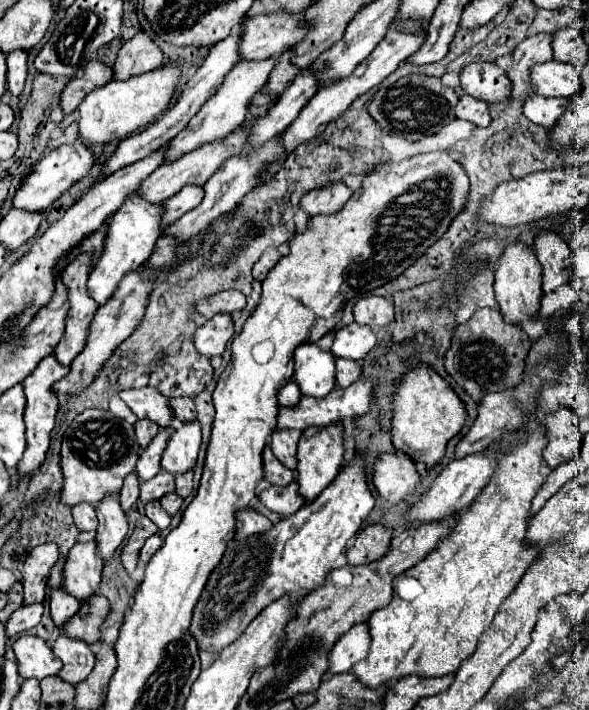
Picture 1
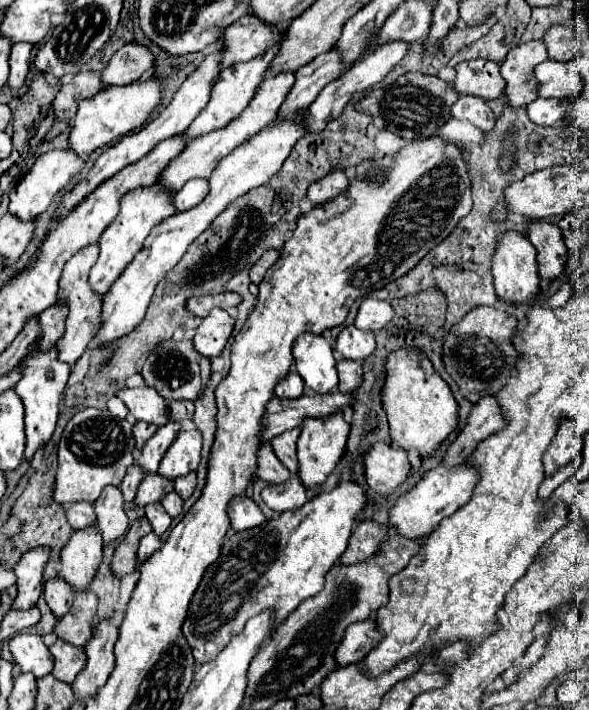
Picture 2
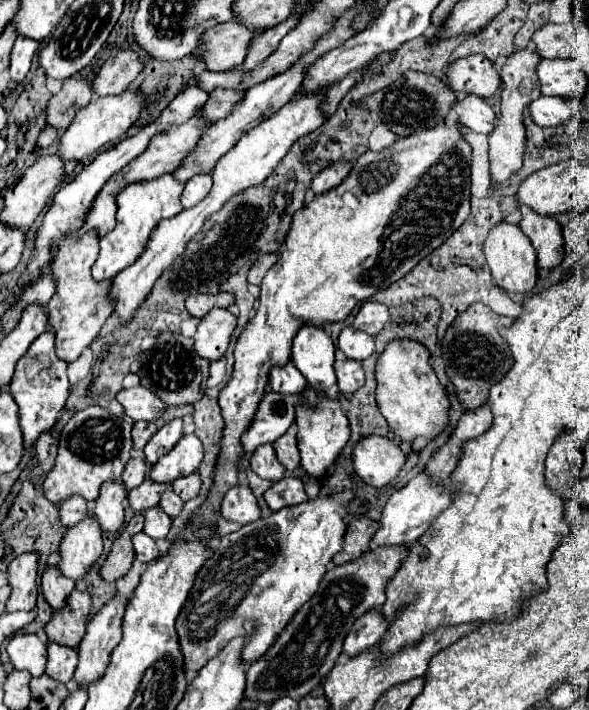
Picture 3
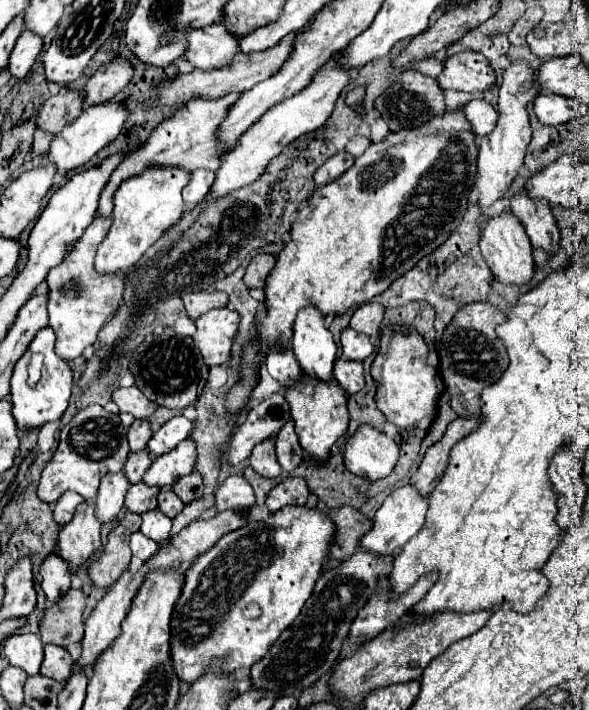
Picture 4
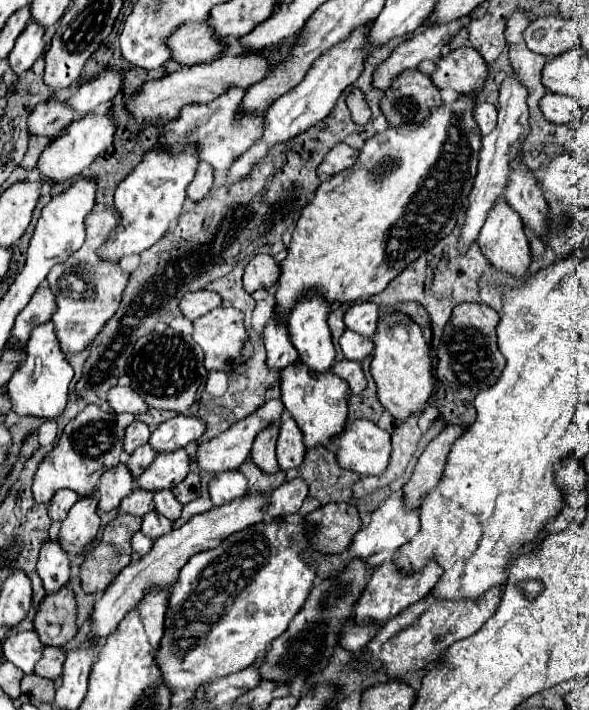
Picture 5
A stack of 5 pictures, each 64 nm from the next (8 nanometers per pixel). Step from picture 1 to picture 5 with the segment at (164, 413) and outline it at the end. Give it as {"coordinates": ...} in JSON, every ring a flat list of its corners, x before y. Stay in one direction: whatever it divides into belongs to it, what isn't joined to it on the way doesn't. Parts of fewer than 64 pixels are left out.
{"coordinates":[[114,386,108,392,108,404,114,412,130,412,130,414,142,414,148,410,146,402,136,396,136,392,130,386]]}

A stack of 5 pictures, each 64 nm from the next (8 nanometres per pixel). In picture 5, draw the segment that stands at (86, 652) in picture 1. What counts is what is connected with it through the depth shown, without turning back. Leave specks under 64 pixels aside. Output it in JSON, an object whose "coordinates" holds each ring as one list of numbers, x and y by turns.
{"coordinates":[[44,648,42,658,36,662,34,674,48,678,48,680,54,680,62,674,64,660,66,660,66,656,60,652,60,648]]}

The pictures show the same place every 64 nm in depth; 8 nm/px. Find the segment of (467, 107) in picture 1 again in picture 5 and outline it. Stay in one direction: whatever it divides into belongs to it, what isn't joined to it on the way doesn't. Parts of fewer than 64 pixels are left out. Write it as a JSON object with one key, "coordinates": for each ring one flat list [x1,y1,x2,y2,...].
{"coordinates":[[478,100,476,110,474,110,474,118,480,126,482,136,486,136,488,132,492,132,496,128,496,114,498,114,498,110,492,104,488,104,484,100]]}

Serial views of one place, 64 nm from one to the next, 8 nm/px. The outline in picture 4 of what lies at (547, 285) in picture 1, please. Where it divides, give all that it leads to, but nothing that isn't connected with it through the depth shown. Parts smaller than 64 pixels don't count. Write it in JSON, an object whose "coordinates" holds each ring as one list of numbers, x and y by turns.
{"coordinates":[[522,188,510,198,510,208,520,218,532,246,544,248,548,254,558,250,560,234,550,204,544,204,544,200,532,200,526,188]]}

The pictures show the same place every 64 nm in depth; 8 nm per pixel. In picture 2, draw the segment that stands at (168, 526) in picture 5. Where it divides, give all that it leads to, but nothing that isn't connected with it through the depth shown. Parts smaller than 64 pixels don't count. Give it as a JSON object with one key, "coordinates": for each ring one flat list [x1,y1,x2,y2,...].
{"coordinates":[[160,502,146,506,146,518,148,518,148,522,150,522,150,526,152,526,152,532,154,532,156,536,162,536,162,534,168,530,170,522,172,522,172,518,164,512,164,508,162,508]]}

